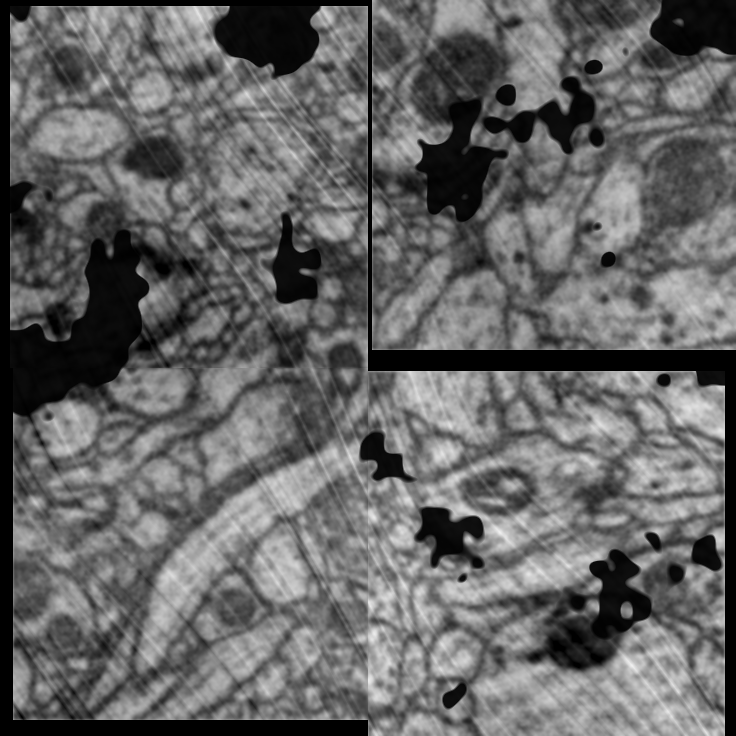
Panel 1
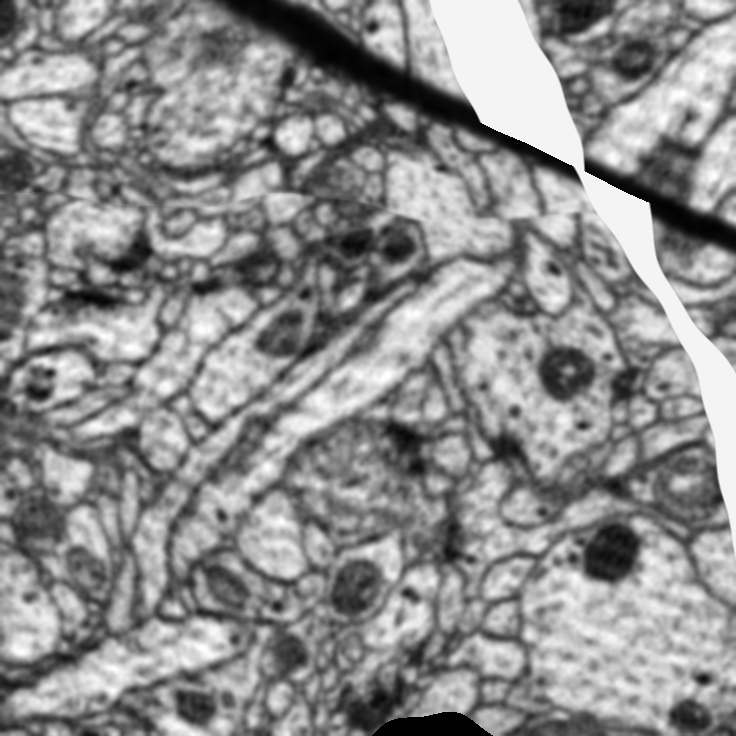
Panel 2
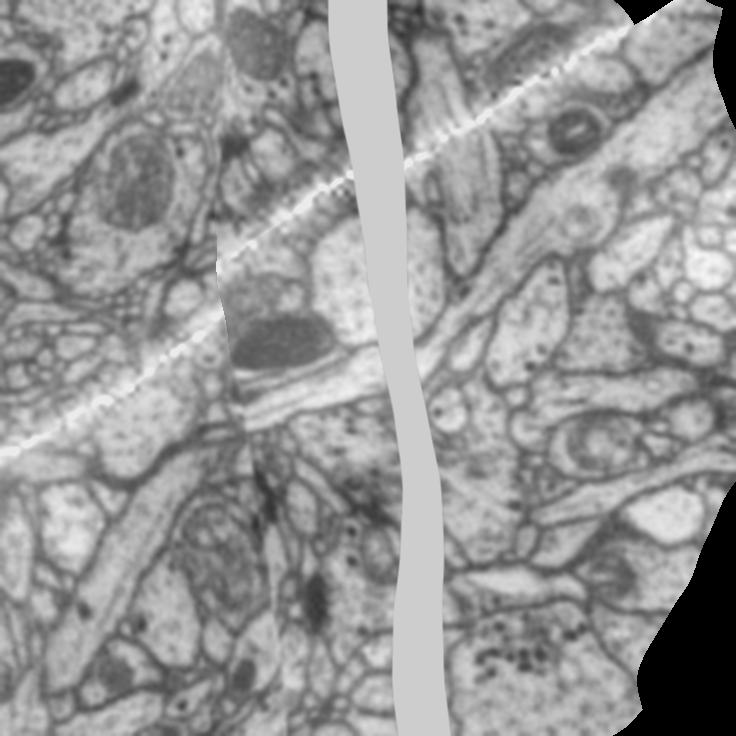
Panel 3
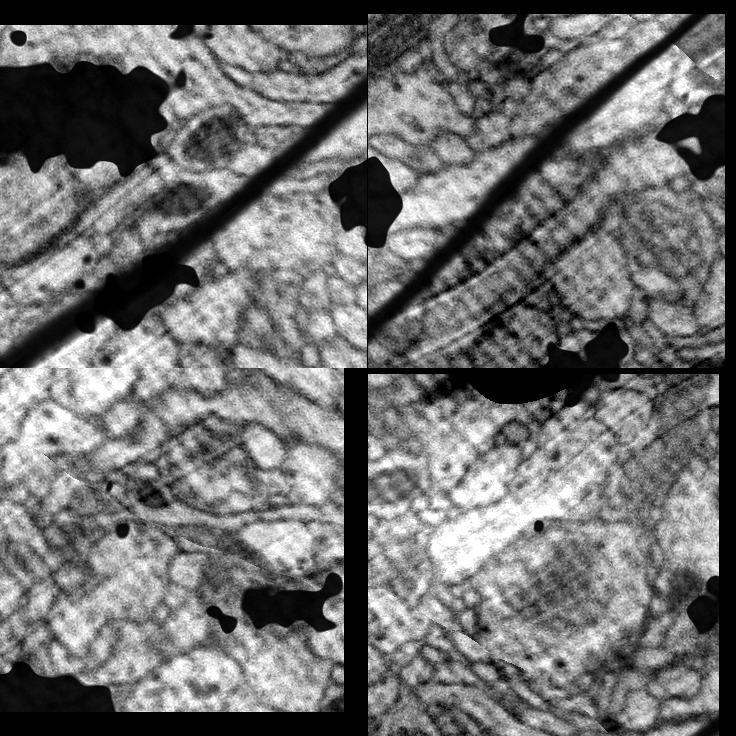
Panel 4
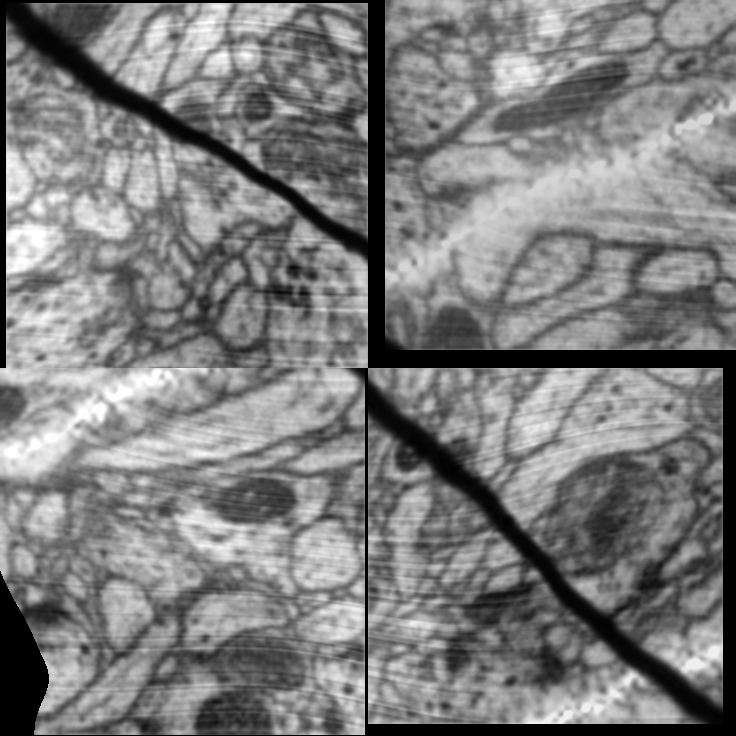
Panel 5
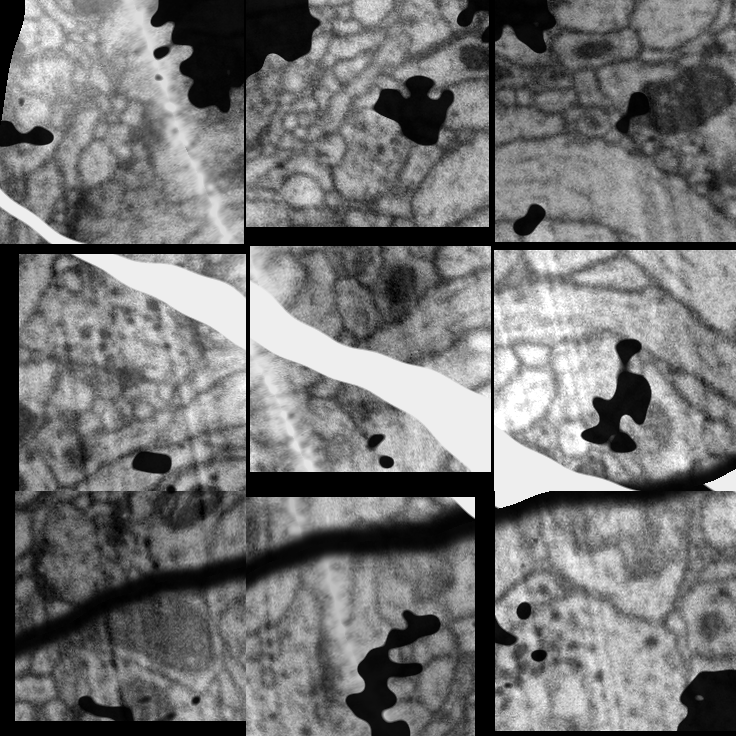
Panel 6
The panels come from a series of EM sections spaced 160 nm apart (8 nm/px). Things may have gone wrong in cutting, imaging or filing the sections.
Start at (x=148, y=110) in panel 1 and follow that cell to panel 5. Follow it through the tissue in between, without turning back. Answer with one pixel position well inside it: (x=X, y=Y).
(x=536, y=422)

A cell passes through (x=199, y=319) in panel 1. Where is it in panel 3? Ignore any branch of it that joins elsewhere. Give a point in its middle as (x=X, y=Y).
(x=68, y=347)

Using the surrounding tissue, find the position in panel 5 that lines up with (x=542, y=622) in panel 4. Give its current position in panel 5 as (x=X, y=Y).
(x=582, y=568)

